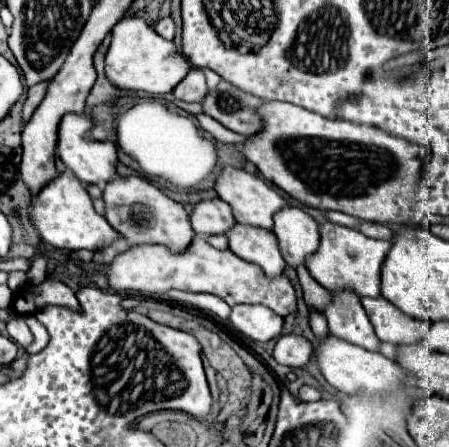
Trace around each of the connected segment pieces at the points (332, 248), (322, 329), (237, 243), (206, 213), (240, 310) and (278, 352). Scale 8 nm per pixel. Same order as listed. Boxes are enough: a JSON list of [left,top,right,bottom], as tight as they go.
[[306,221,390,297],[310,311,328,339],[226,223,286,277],[190,197,236,237],[230,305,284,343],[274,335,313,368]]

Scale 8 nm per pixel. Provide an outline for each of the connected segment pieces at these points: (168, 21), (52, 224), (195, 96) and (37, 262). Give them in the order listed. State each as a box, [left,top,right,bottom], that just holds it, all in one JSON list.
[[154,17,176,41],[30,171,120,251],[172,69,208,103],[27,254,47,285]]

